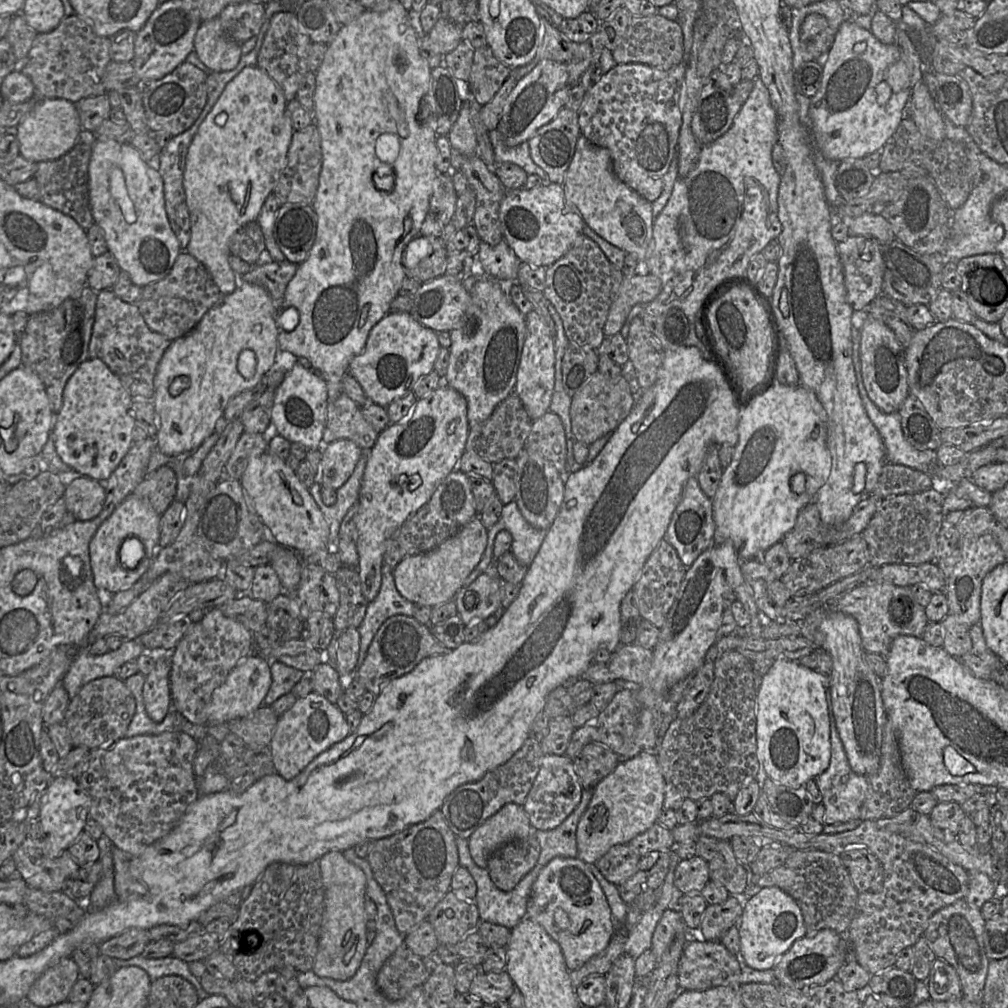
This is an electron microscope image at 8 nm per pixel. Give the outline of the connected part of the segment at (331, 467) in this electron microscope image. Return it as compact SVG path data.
M348 439L324 445L320 473L315 476L315 482L334 490L339 489L353 474L363 453L359 446Z

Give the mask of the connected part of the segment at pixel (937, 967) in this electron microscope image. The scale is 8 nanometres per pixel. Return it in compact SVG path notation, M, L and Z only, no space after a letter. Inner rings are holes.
M936 957L932 964L927 988L930 999L938 1002L962 998L962 989L956 970L947 962Z

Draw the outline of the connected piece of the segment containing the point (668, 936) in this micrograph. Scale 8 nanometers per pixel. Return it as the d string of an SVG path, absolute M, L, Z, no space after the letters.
M667 908L659 920L652 937L651 949L657 962L661 960L676 933L680 932L686 932L687 942L691 940L691 931L689 931L682 913L679 910Z

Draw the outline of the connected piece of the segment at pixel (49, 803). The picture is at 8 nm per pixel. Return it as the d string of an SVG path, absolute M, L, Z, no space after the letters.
M51 778L40 799L38 820L44 832L45 849L50 858L58 857L78 839L89 817L91 799L76 779Z

